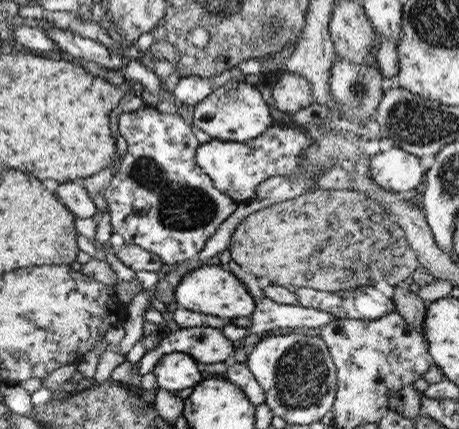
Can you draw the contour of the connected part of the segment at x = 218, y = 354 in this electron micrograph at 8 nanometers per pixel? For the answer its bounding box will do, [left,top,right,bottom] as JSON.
[110,327,233,385]

